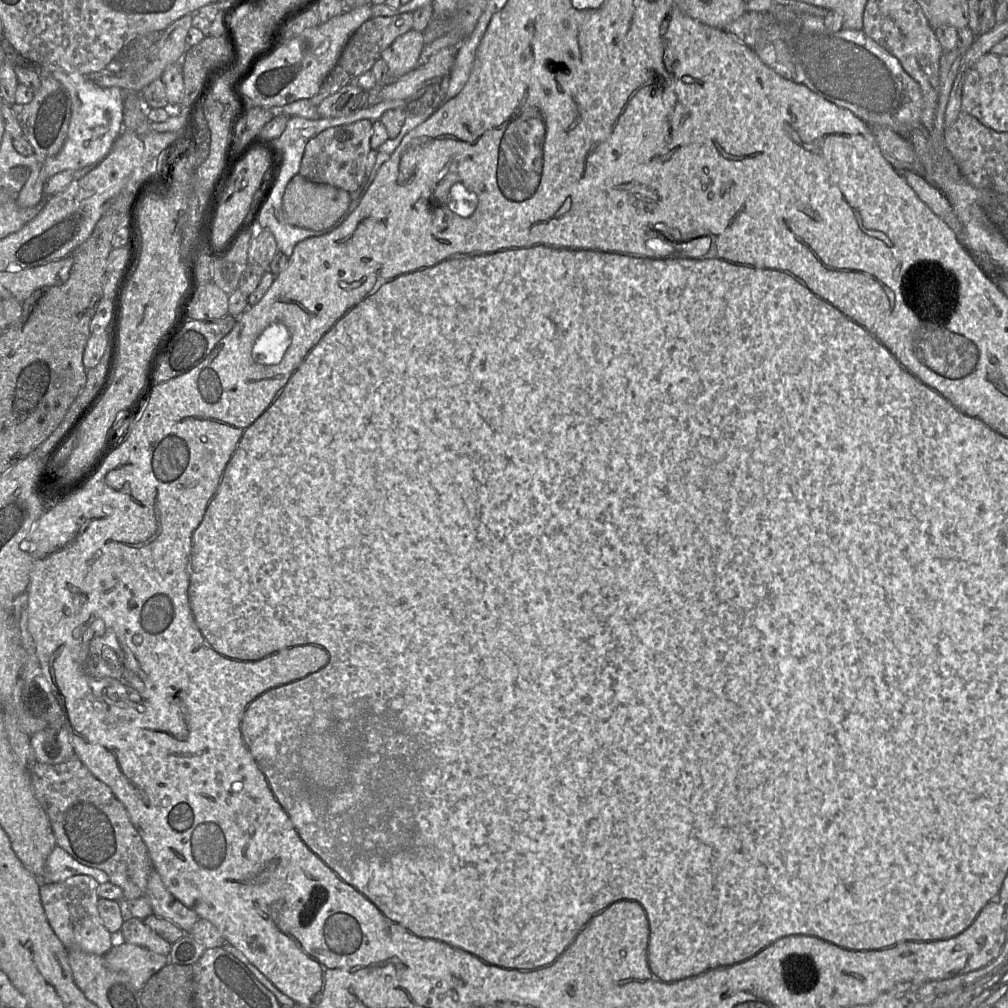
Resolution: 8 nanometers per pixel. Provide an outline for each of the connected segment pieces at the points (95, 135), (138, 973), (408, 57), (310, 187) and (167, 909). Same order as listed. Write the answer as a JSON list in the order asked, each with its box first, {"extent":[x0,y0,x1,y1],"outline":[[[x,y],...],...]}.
[{"extent":[40,72,124,181],"outline":[[[52,72],[68,90],[72,106],[68,133],[61,150],[40,162],[41,178],[46,181],[64,170],[79,170],[99,164],[110,152],[123,129],[124,92],[119,87],[100,87],[80,73]]]},{"extent":[102,931,169,991],"outline":[[[120,931],[118,936],[112,935],[112,948],[102,957],[108,968],[126,973],[137,991],[143,988],[152,975],[169,963],[168,956],[126,943],[120,937]]]},{"extent":[381,29,424,78],"outline":[[[411,29],[385,49],[381,57],[388,64],[393,77],[400,78],[419,65],[424,46],[424,34]]]},{"extent":[283,174,350,230],"outline":[[[296,174],[286,186],[283,194],[283,212],[293,227],[308,230],[324,230],[332,226],[349,208],[350,193],[329,184],[314,183]]]},{"extent":[145,869,199,934],"outline":[[[155,869],[149,874],[145,896],[149,899],[154,915],[169,920],[185,934],[189,934],[199,919],[193,910],[186,907],[166,889]]]}]

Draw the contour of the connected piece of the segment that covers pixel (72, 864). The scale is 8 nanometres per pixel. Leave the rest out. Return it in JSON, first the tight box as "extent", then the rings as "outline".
{"extent":[41,846,109,884],"outline":[[[55,846],[46,861],[41,883],[63,882],[75,875],[91,876],[99,884],[109,881],[109,877],[104,871],[79,863],[65,850]]]}

